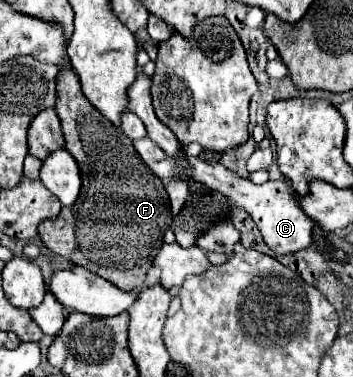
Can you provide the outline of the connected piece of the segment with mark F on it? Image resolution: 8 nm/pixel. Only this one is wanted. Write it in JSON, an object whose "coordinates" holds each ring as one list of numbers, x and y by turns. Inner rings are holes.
{"coordinates":[[63,67,57,75,55,111,61,119,65,149,81,167,83,189,71,207,61,209,59,217,39,225,39,237,53,253,97,273,119,289,141,289,173,219,165,185,143,163,131,139,87,101,71,67]]}

